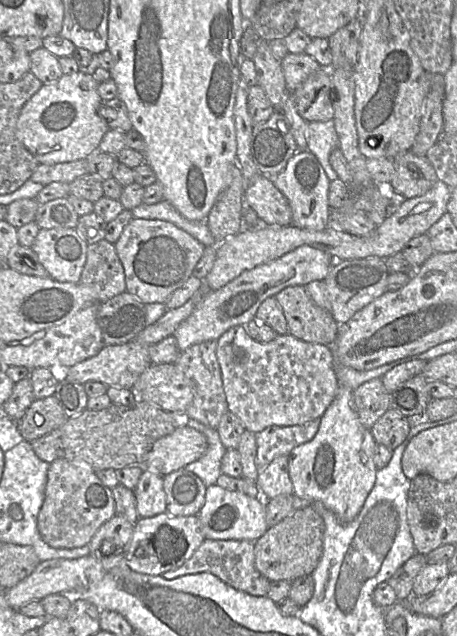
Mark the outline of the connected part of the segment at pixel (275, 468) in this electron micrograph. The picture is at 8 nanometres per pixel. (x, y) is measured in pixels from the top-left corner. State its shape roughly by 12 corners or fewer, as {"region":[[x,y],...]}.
{"region":[[279,456],[259,473],[266,501],[294,494],[288,459]]}

